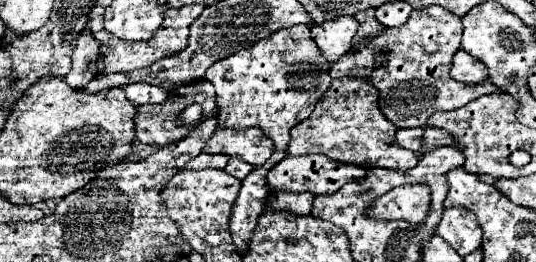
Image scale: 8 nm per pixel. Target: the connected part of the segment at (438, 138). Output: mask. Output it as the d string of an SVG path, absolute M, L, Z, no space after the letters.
M426 127L426 133L424 133L424 145L422 145L422 149L420 149L418 155L426 153L426 149L436 149L438 145L454 145L454 147L458 147L458 145L454 143L454 139L450 139L450 135L442 133L440 129Z

